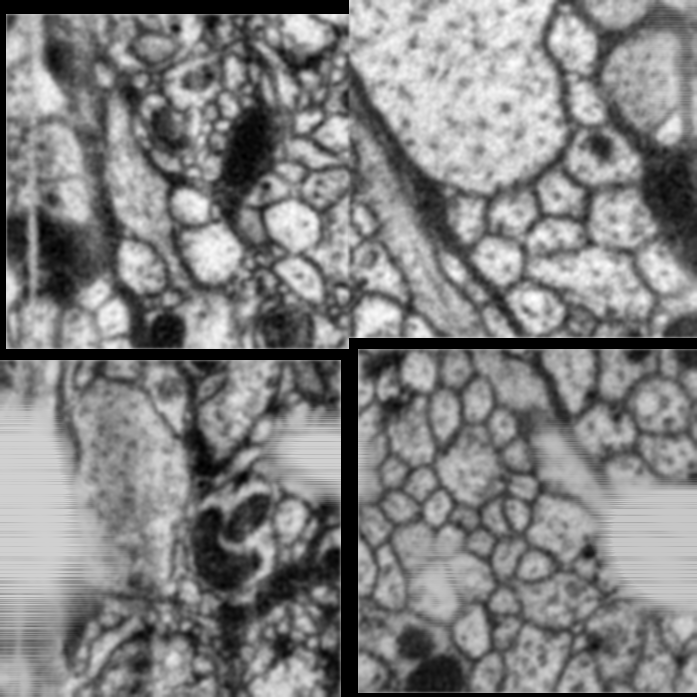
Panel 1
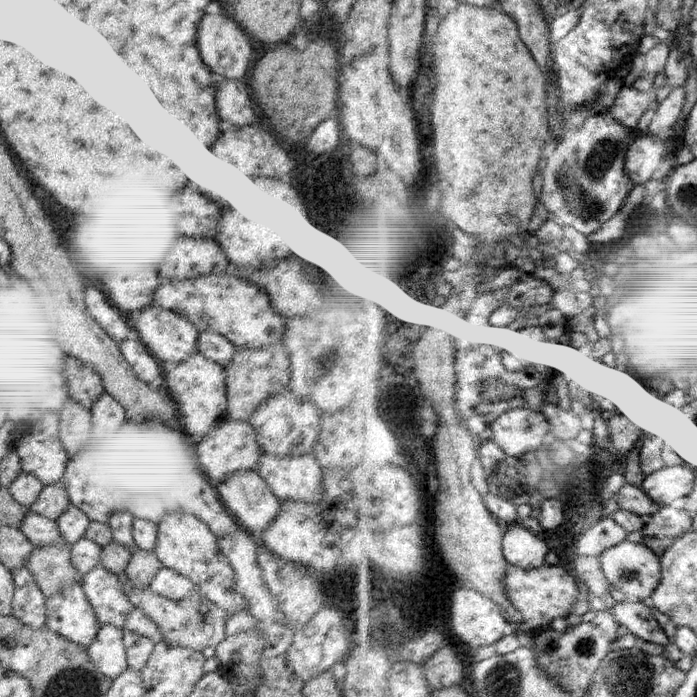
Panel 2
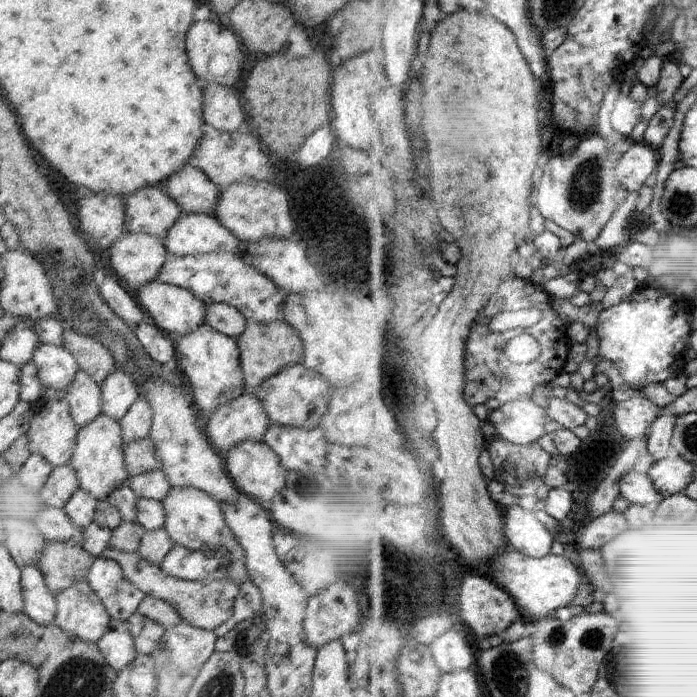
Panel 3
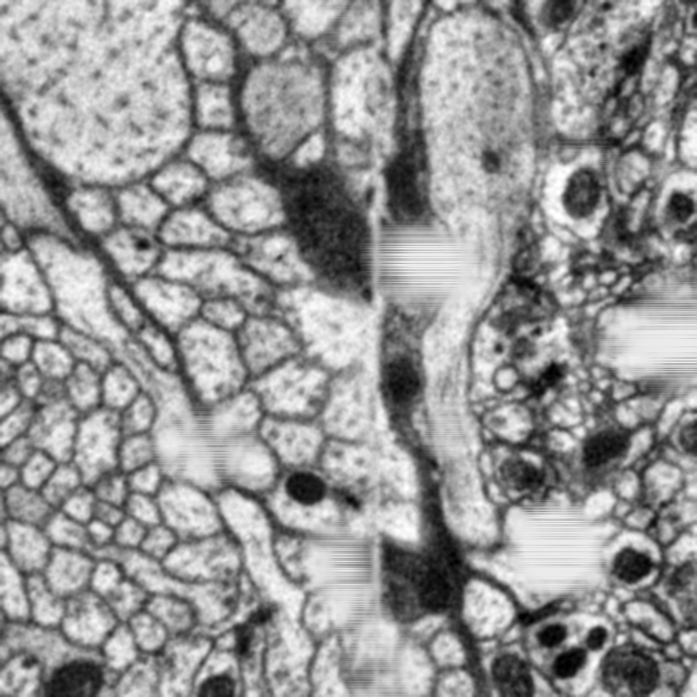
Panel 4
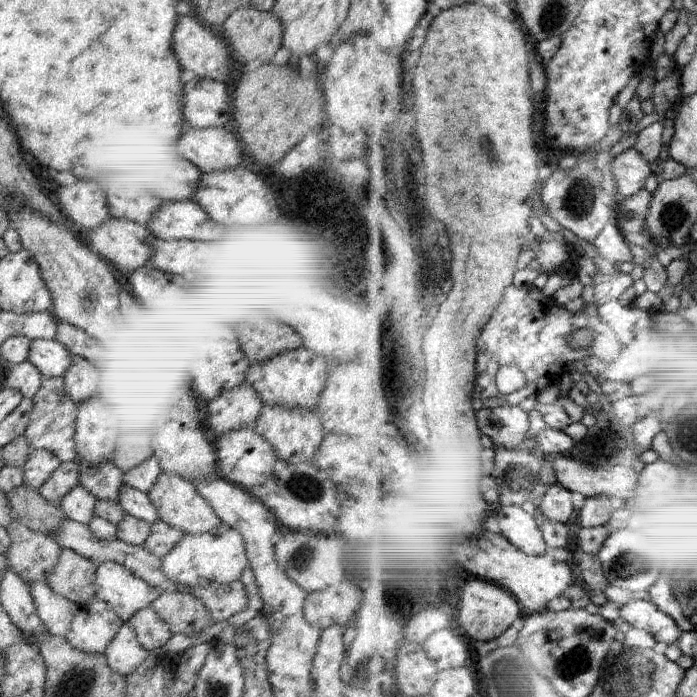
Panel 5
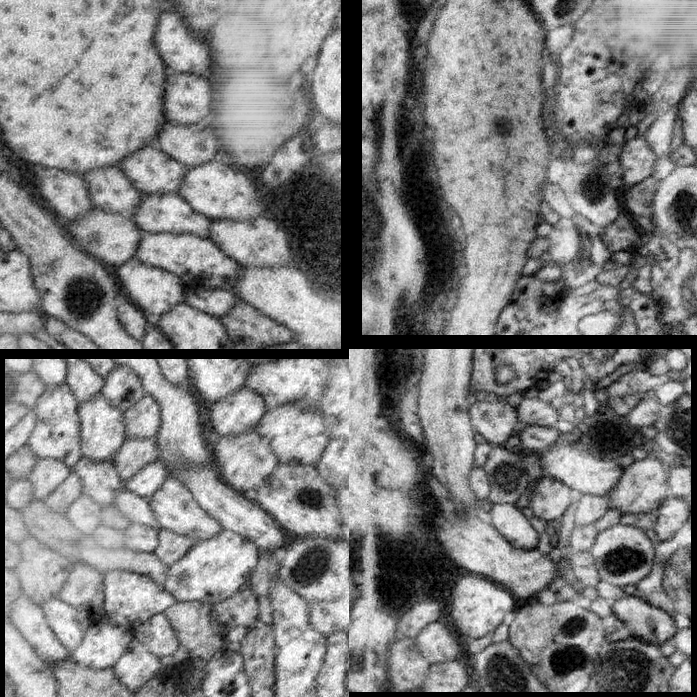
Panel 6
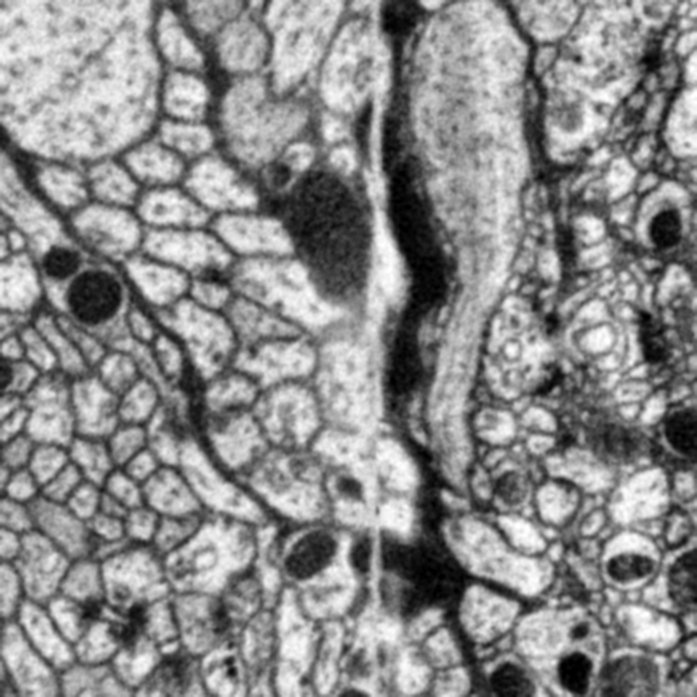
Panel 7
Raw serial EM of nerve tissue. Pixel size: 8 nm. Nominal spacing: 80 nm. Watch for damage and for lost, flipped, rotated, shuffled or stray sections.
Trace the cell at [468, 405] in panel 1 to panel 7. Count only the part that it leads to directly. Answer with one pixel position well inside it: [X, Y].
[118, 372]

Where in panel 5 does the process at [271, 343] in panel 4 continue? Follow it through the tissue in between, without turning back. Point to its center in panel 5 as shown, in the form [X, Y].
[261, 335]

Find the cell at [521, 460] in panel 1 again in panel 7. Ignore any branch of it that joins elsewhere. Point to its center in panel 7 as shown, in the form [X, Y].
[127, 440]

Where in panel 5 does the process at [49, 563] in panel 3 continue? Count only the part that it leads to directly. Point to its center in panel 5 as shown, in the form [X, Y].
[74, 576]

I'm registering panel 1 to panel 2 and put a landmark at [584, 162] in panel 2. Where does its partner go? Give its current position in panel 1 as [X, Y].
[224, 527]

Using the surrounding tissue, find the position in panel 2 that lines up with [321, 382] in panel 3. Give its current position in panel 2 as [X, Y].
[310, 400]

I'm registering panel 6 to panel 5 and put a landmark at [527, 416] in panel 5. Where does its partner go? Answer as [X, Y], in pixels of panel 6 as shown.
[520, 411]

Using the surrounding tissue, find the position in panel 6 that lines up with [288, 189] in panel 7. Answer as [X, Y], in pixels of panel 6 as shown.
[280, 189]

